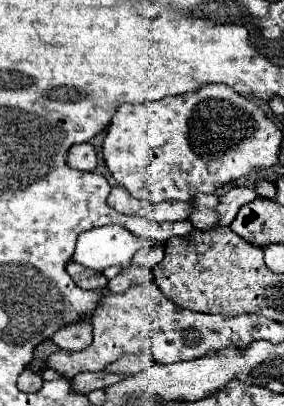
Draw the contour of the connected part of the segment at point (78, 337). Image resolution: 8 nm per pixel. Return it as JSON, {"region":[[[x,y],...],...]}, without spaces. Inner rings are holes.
{"region":[[[77,322],[73,326],[65,326],[53,336],[53,342],[61,350],[67,350],[67,352],[85,350],[91,344],[91,326],[87,322]]]}

